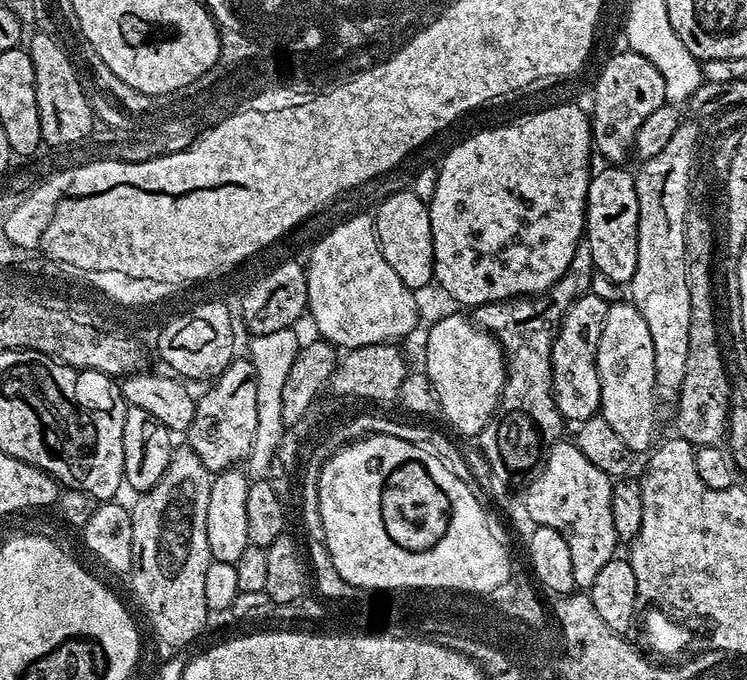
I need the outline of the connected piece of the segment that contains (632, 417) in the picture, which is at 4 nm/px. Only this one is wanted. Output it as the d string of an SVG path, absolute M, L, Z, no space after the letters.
M609 303L596 361L600 379L599 415L610 422L610 427L626 441L626 446L630 446L632 453L647 453L657 439L654 338L650 338L650 326L646 326L646 318L638 314L632 303Z

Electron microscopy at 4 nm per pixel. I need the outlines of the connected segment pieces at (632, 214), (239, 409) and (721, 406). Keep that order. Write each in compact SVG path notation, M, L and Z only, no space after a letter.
M604 166L597 176L595 173L589 179L588 206L584 218L586 243L590 246L597 273L621 286L627 285L634 278L634 270L638 266L638 194L635 175L626 169L624 166Z
M232 359L226 370L211 381L210 387L209 392L199 393L186 444L202 458L202 466L215 474L243 465L254 446L254 430L258 430L258 382L251 360Z
M693 295L690 354L686 354L686 378L682 378L680 398L674 405L675 435L693 446L720 444L726 436L730 403L730 372L729 369L724 369L724 360L720 355L722 349L716 341L716 320L712 316L710 295Z

